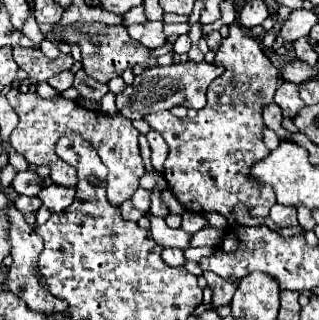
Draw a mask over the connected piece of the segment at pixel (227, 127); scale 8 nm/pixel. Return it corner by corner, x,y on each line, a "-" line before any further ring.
237,22
229,26
229,36
221,42
213,64
223,66
225,72
209,84
207,104
195,118
177,118
169,110
145,116
149,126
161,132
169,146
163,176
169,190
189,212
219,212
229,216
237,204
245,204
249,216
269,216
275,194
265,186
249,182
249,166
269,154
263,144
263,106
273,102
273,94
281,84
279,70
263,54
259,42
247,36

